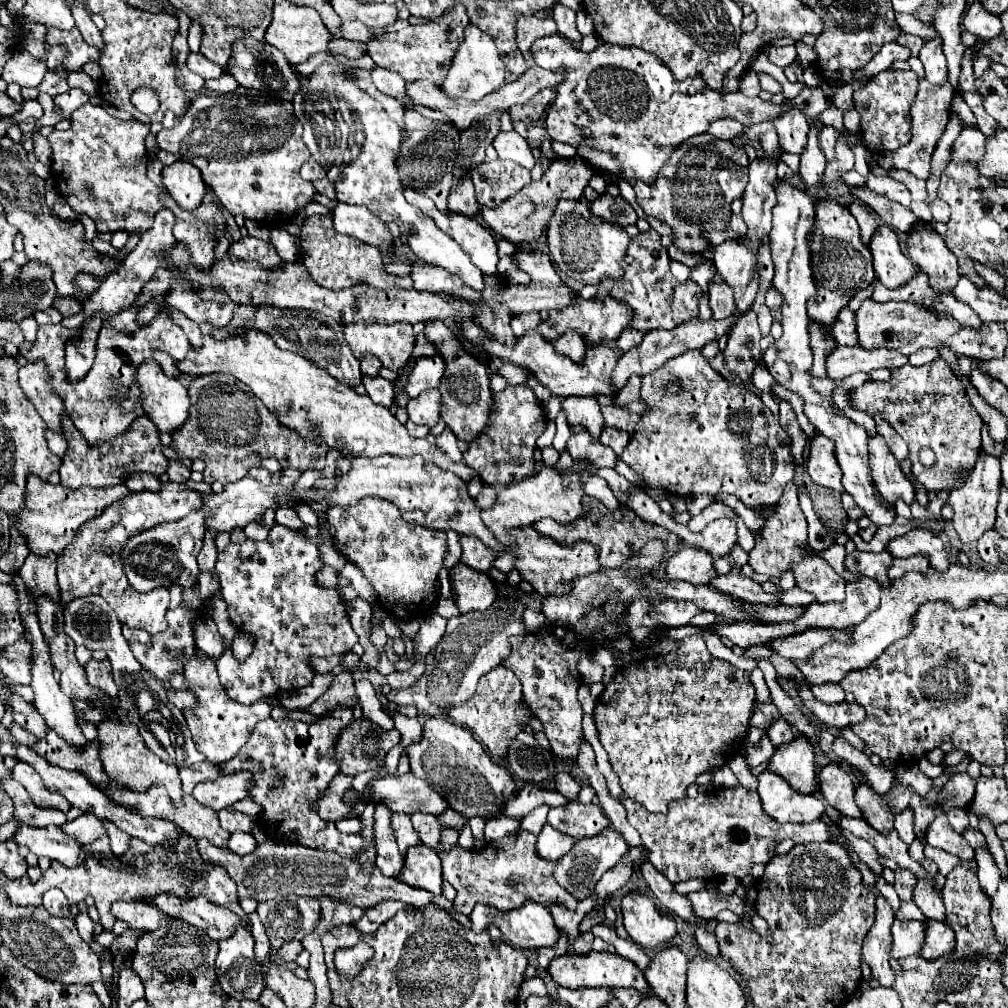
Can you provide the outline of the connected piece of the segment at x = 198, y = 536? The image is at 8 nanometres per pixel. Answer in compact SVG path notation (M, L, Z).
M191 512L189 516L163 522L157 528L149 528L131 536L123 548L123 566L129 584L137 592L149 592L161 586L193 586L199 574L197 554L203 546L205 536L205 516L203 512Z

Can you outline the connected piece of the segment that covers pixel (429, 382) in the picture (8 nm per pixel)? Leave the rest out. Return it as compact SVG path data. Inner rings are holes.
M419 356L417 358L417 366L409 376L409 382L405 386L405 392L415 398L421 392L429 390L429 388L437 388L441 378L445 372L445 360L441 356Z

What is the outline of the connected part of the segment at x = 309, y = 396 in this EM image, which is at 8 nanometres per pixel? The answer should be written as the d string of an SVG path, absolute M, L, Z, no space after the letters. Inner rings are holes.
M257 328L225 340L205 336L203 346L197 350L191 348L187 358L175 362L175 366L185 376L223 372L239 378L273 414L277 414L279 420L283 420L283 426L295 430L303 438L315 442L323 440L329 448L337 448L343 454L375 458L385 452L401 456L419 452L425 458L433 458L435 446L425 438L411 438L407 428L399 424L385 406L373 404L369 396L359 396L347 384L339 384L327 370L311 364L307 358L277 348L271 336Z

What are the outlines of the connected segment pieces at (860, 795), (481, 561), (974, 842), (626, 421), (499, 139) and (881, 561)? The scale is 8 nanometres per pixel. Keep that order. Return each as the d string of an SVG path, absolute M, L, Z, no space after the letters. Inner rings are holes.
M859 784L855 792L855 802L863 810L865 820L879 832L887 834L893 830L893 810L887 804L887 794L877 794L867 784Z
M459 536L461 542L461 562L473 570L489 572L491 562L497 558L487 546L481 544L481 540L475 540L475 536Z
M967 828L967 832L965 832L963 836L965 836L965 840L971 844L973 850L977 850L979 844L981 844L981 848L989 850L989 848L987 848L987 842L985 842L985 836L983 836L979 830L971 830L971 828Z
M615 406L601 408L601 414L605 418L605 426L613 426L613 428L625 430L629 434L635 430L635 424L639 422L639 414L633 414L623 408L615 408Z
M515 130L499 132L493 140L493 146L495 146L499 158L503 158L503 160L513 160L513 162L525 166L527 170L531 170L535 166L529 144Z
M855 550L853 554L849 554L845 558L845 568L851 572L861 572L863 576L869 576L873 580L877 580L883 588L891 586L893 580L887 576L889 566L893 564L893 556L885 550L885 552L859 552Z

